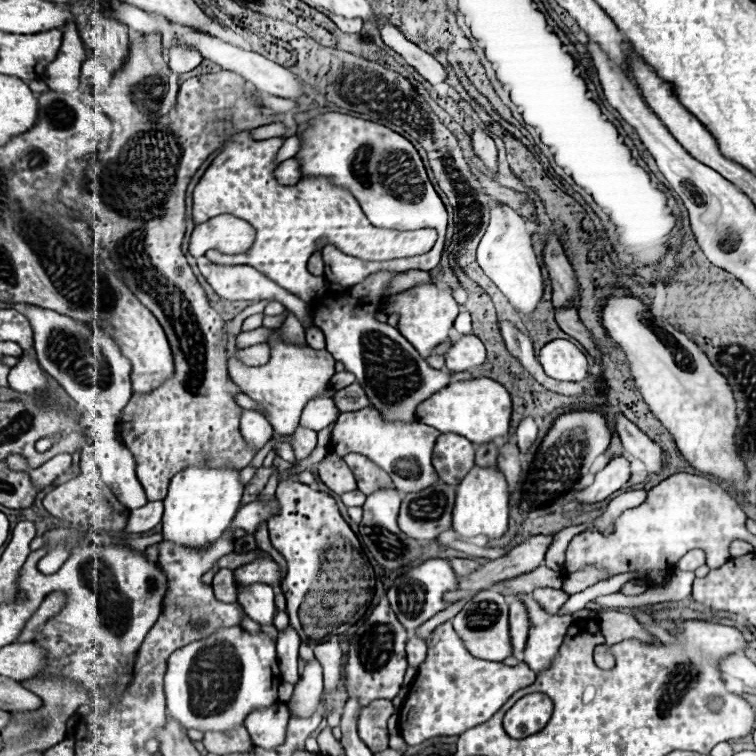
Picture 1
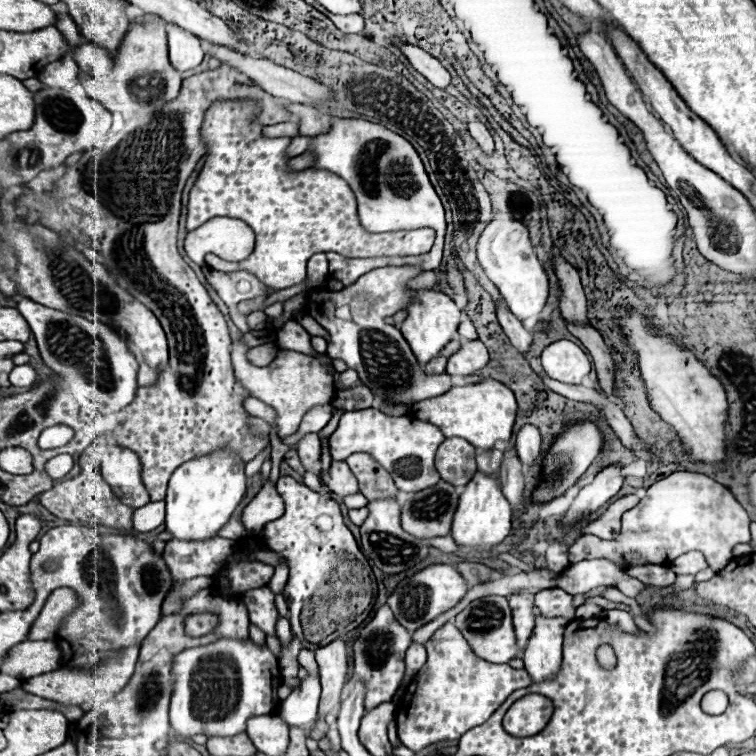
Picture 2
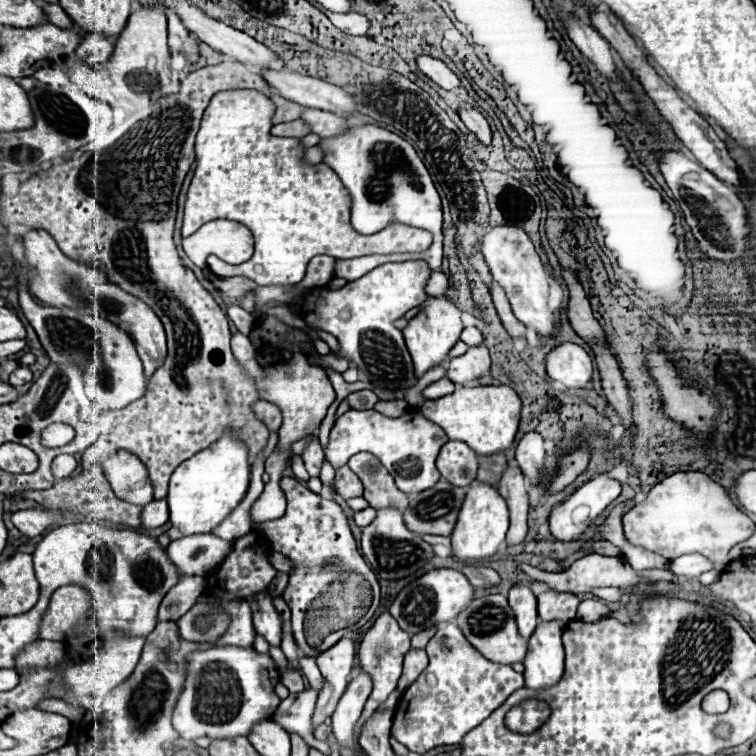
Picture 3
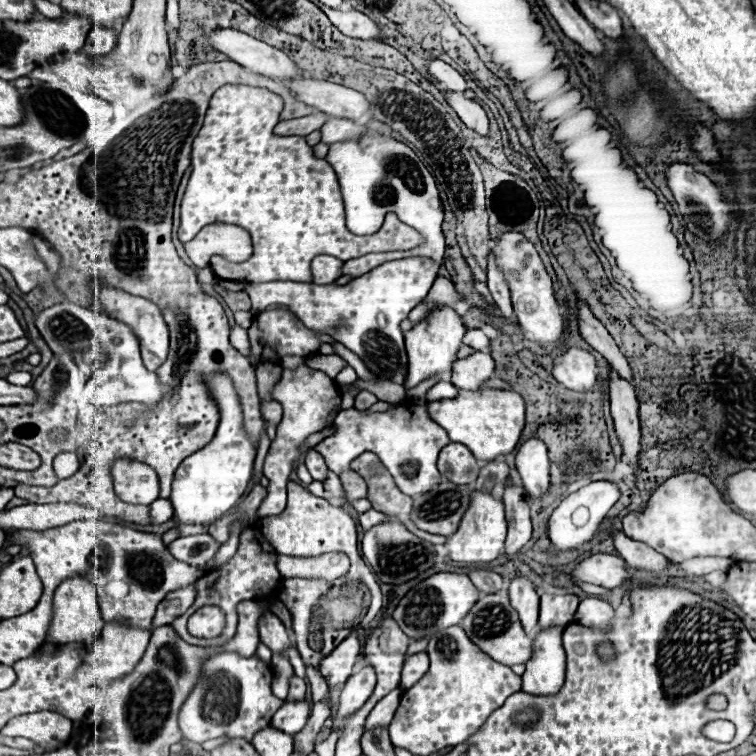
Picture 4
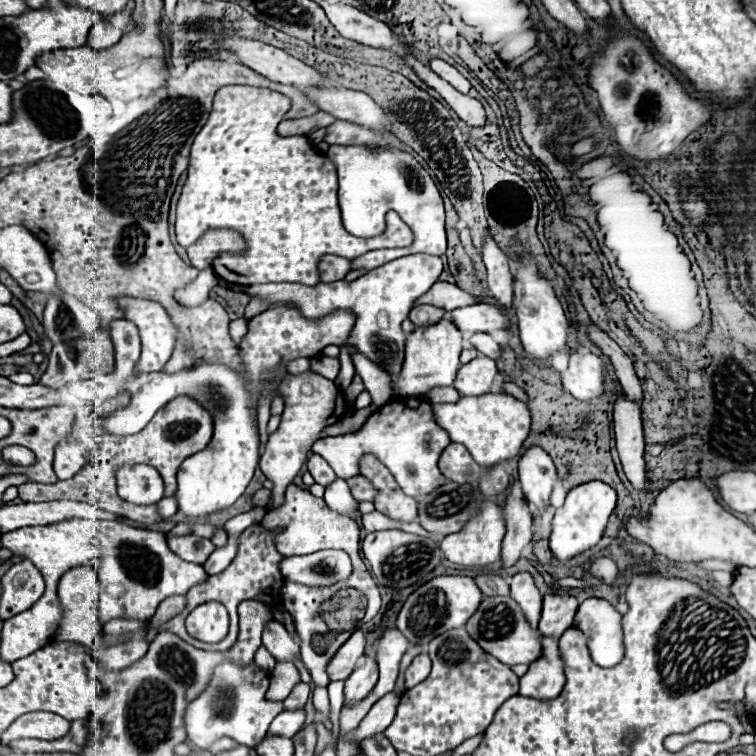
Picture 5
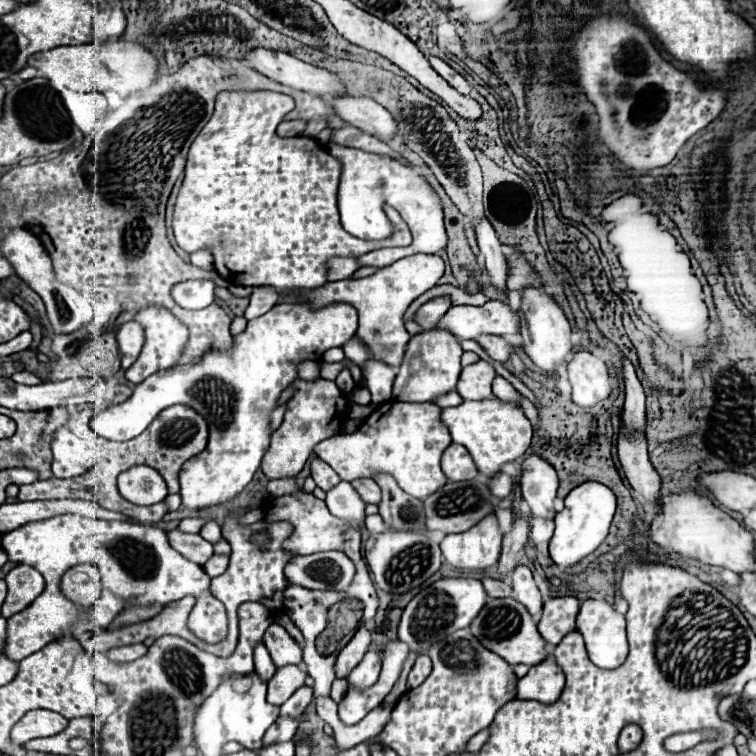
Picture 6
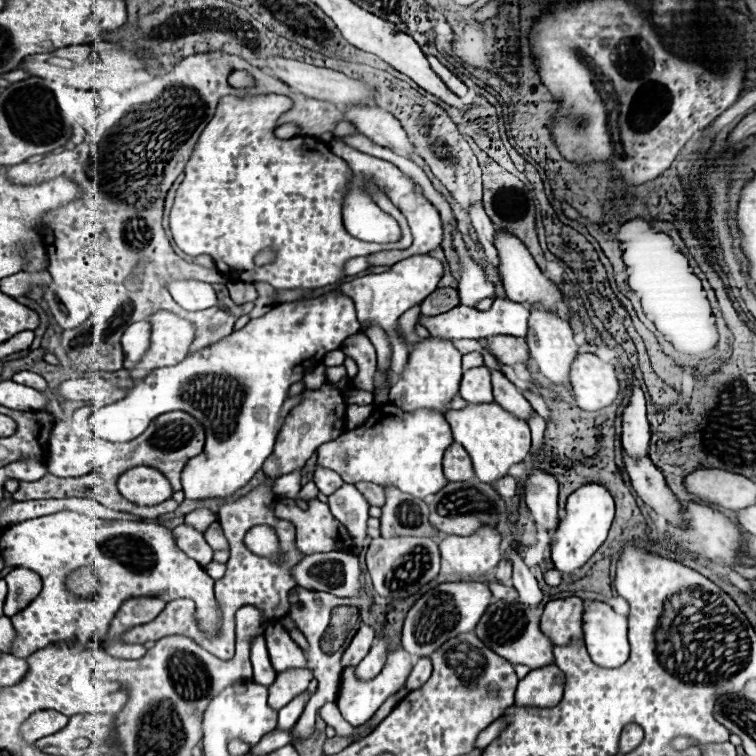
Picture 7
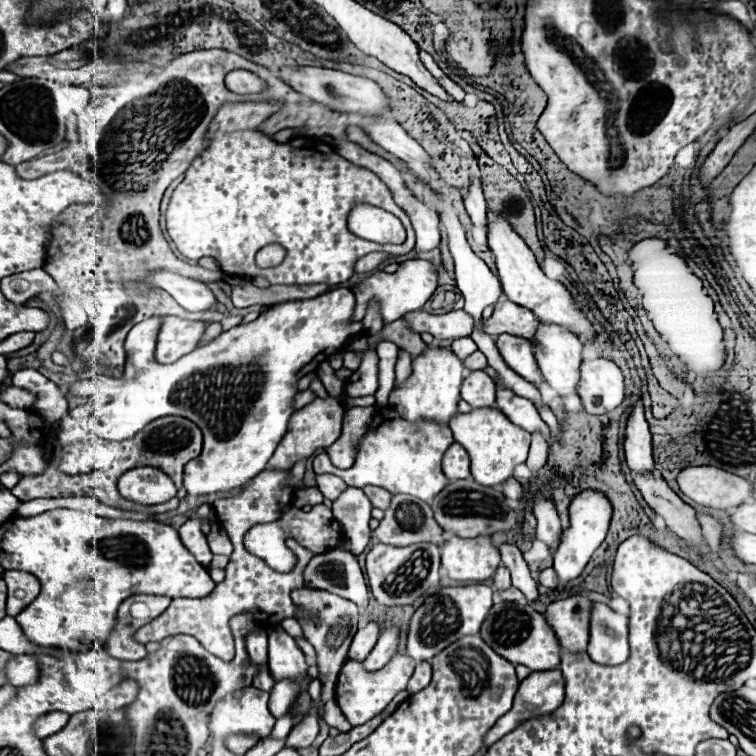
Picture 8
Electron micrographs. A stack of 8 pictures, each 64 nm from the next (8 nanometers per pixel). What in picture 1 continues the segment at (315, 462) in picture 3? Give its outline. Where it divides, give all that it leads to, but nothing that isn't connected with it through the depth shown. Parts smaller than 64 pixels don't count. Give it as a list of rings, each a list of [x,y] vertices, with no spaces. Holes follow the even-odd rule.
[[[302,426],[296,428],[296,432],[292,434],[292,446],[296,452],[298,460],[304,460],[312,454],[312,450],[316,448],[316,432],[314,430],[304,430]]]

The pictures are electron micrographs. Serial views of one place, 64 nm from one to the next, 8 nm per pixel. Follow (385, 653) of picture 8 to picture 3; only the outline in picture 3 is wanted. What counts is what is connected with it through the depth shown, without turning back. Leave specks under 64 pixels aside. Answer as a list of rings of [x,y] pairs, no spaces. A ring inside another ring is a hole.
[[[360,672],[356,678],[352,678],[346,686],[346,692],[338,700],[338,706],[332,714],[332,732],[340,744],[350,746],[352,744],[352,730],[356,724],[356,718],[360,716],[360,710],[364,708],[370,692],[372,692],[372,676],[366,672]]]

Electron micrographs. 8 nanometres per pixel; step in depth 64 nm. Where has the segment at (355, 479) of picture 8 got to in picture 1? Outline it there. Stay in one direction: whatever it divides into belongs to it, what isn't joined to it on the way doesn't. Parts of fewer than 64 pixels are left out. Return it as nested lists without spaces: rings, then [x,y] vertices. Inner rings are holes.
[[[368,406],[356,412],[342,412],[336,420],[336,428],[332,430],[332,452],[336,456],[346,456],[350,452],[358,452],[376,462],[382,470],[392,476],[396,490],[400,492],[418,492],[432,486],[438,480],[438,474],[432,466],[432,450],[440,432],[432,430],[432,426],[424,426],[420,422],[388,422],[382,414]]]

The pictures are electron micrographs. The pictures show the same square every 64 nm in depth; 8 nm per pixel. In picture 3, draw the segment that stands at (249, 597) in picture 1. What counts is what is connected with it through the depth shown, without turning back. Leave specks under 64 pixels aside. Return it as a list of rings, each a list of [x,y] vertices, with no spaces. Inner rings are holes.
[[[268,592],[254,594],[252,598],[248,598],[248,602],[254,612],[256,632],[264,636],[270,646],[280,646],[282,644],[282,620],[272,606],[272,596]]]

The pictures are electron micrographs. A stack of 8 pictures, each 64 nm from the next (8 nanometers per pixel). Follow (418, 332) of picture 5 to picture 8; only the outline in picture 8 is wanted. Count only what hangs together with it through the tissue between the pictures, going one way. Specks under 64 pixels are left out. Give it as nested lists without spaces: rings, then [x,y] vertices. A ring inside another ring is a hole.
[[[428,346],[424,354],[414,358],[412,376],[408,378],[408,384],[404,384],[402,388],[396,388],[390,394],[390,404],[408,422],[436,422],[436,424],[448,426],[448,422],[458,414],[462,370],[464,366],[452,350]]]

